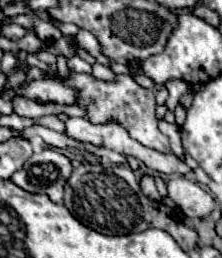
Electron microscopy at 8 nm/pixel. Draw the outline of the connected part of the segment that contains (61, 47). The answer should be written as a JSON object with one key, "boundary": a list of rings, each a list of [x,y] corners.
{"boundary":[[[62,36],[58,42],[50,44],[48,52],[52,52],[52,54],[62,54],[62,56],[66,56],[66,58],[72,58],[72,56],[74,56],[74,50],[70,48],[70,36]]]}

